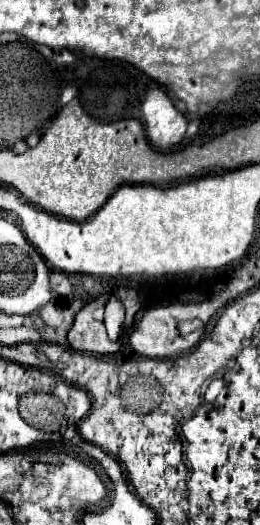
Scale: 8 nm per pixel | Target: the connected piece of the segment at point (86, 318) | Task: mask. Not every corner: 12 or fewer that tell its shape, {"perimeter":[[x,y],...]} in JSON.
{"perimeter":[[99,295],[75,317],[69,345],[75,351],[113,355],[105,331],[105,303]]}

